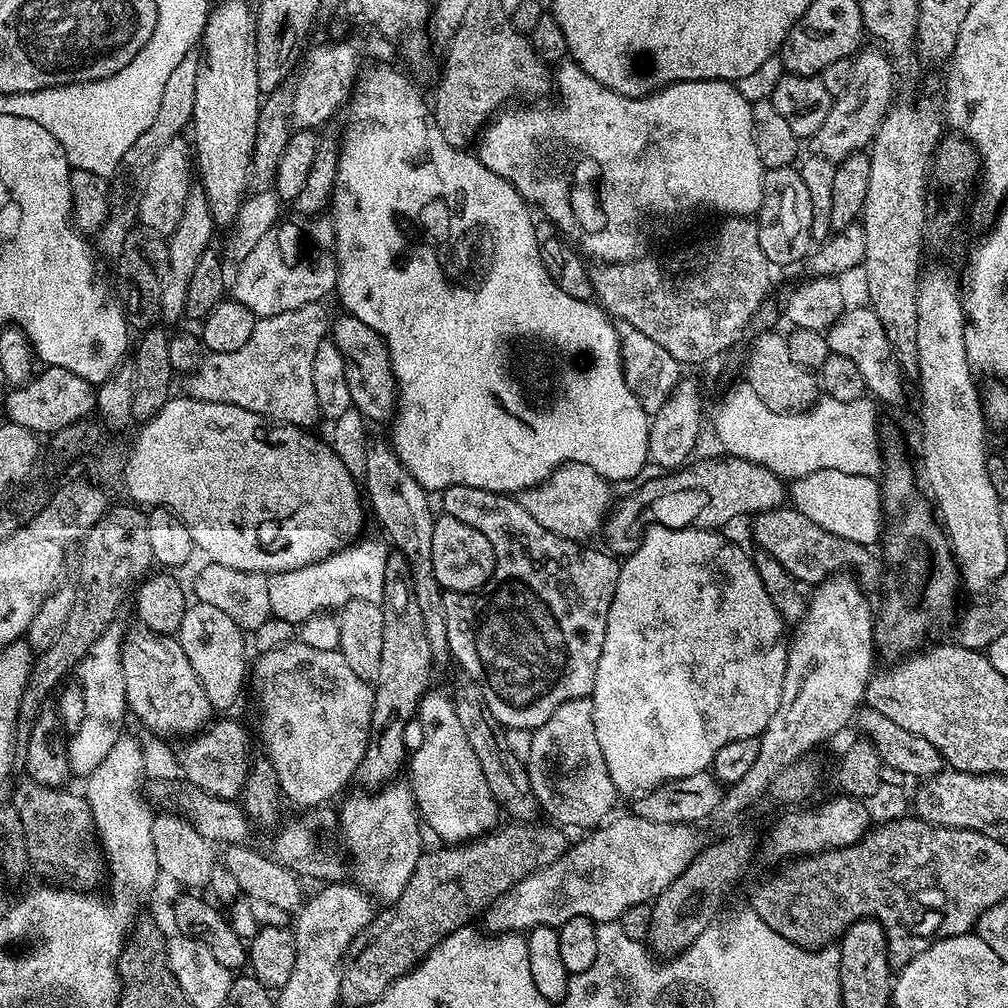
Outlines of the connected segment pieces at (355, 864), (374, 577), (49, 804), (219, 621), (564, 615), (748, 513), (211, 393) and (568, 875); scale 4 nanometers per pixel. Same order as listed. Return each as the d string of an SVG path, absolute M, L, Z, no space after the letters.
M400 783L386 784L379 790L356 790L353 796L343 797L344 805L338 811L338 836L350 857L351 871L356 871L355 883L377 901L384 900L380 902L394 901L406 890L420 853L425 851L420 837L422 821L412 789Z
M357 539L344 545L324 559L296 570L271 573L268 579L268 597L271 615L299 625L319 612L338 610L351 600L382 604L385 592L386 558L390 550L383 540Z
M27 778L21 780L12 792L10 803L22 822L31 871L45 876L48 882L60 882L63 876L69 876L76 886L98 883L102 868L96 865L96 856L88 849L88 843L94 840L94 825L87 799L81 793L79 796L67 792L64 786L51 788Z
M192 602L182 618L178 639L186 658L190 658L190 666L194 666L194 674L198 674L198 682L202 682L202 690L206 690L206 698L210 698L213 709L234 707L250 672L250 648L247 643L244 645L245 631L225 611Z
M450 486L443 489L444 508L443 515L458 518L458 522L466 522L474 526L486 538L490 538L490 546L496 555L496 565L492 576L484 583L483 588L475 592L444 592L445 616L446 616L446 637L449 638L449 650L451 659L461 664L463 675L471 678L482 690L486 706L490 714L505 729L529 728L538 729L563 703L572 699L591 697L596 681L598 670L598 658L602 658L602 638L606 638L606 618L610 614L610 602L614 602L614 590L618 586L618 574L620 573L621 561L615 555L607 551L595 552L588 548L587 543L567 540L550 530L546 526L538 526L534 518L530 518L527 510L521 506L519 499L503 492L491 492L490 490L478 490L474 486Z
M719 454L712 456L709 460L693 459L667 474L656 474L653 480L645 482L641 488L636 488L624 501L617 503L608 513L608 519L604 522L602 537L609 553L623 558L630 555L644 540L644 531L651 528L653 524L661 524L663 528L711 528L713 530L723 529L723 524L736 520L739 516L751 517L757 512L774 510L781 507L786 500L786 484L779 476L775 476L766 466L755 464L749 460L743 460L737 456Z
M323 303L307 304L298 310L286 310L286 314L261 316L254 326L254 334L242 346L242 350L213 352L205 355L197 364L195 371L187 377L187 395L194 400L218 402L250 410L277 424L293 424L296 428L315 429L322 417L318 398L314 394L314 354L318 346L329 335L330 316L324 313Z
M613 815L607 822L592 828L585 835L588 836L585 840L577 844L575 841L569 846L558 862L522 878L522 882L513 886L505 896L498 897L491 908L483 913L483 927L492 934L527 934L531 928L538 926L559 929L560 925L570 922L570 918L579 916L589 916L597 922L619 921L627 907L655 900L662 894L662 890L666 890L666 886L670 886L670 882L674 882L674 878L678 878L678 874L682 874L682 870L686 870L686 866L690 866L690 862L700 853L702 841L693 825L650 822L650 818L627 815Z

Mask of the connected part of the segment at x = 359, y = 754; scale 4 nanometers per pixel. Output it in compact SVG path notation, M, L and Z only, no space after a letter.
M291 642L278 645L276 649L259 653L255 657L254 667L250 672L250 680L256 683L256 700L260 703L260 740L264 743L263 755L278 770L278 782L285 801L293 800L296 804L301 804L301 809L319 808L327 805L327 800L331 796L339 797L345 791L344 787L353 783L358 766L368 749L368 735L372 725L372 694L373 685L367 680L358 678L354 670L350 670L350 662L338 650L314 650L314 646L306 646L299 642Z

